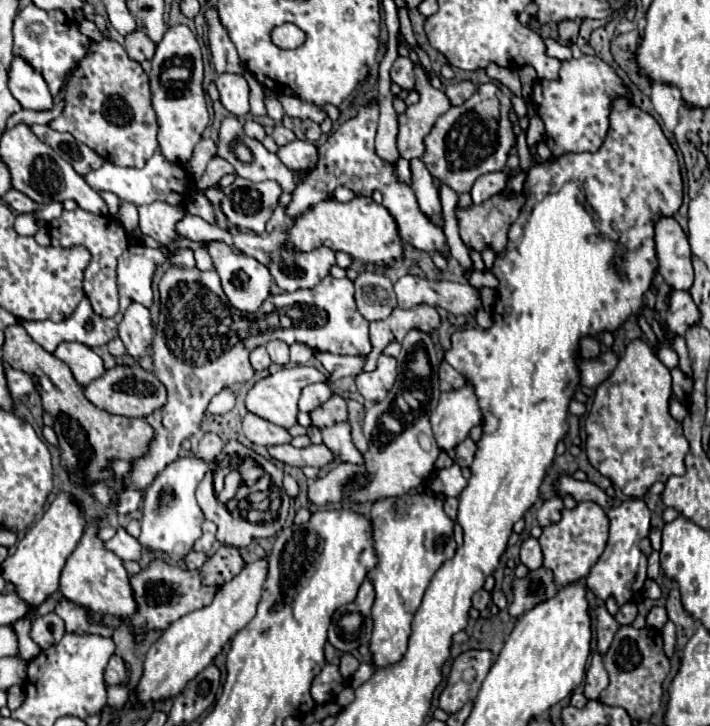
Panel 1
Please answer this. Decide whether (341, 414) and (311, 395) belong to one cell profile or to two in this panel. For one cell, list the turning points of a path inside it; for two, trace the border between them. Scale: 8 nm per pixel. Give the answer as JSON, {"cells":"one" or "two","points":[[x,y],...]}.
{"cells":"two","points":[[310,414],[314,409],[320,408],[320,405],[326,403],[334,394]]}

